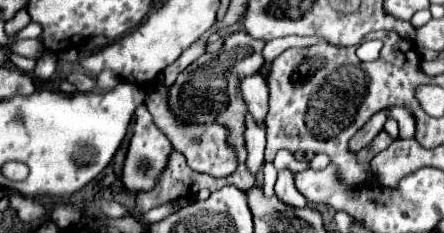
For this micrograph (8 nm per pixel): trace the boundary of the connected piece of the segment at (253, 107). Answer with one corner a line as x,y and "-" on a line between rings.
261,72
243,78
243,82
239,84
239,90
241,90
243,102
247,102
247,110
259,122
263,122
263,118
267,116
267,108
269,108
269,90
267,90
267,82
261,76

